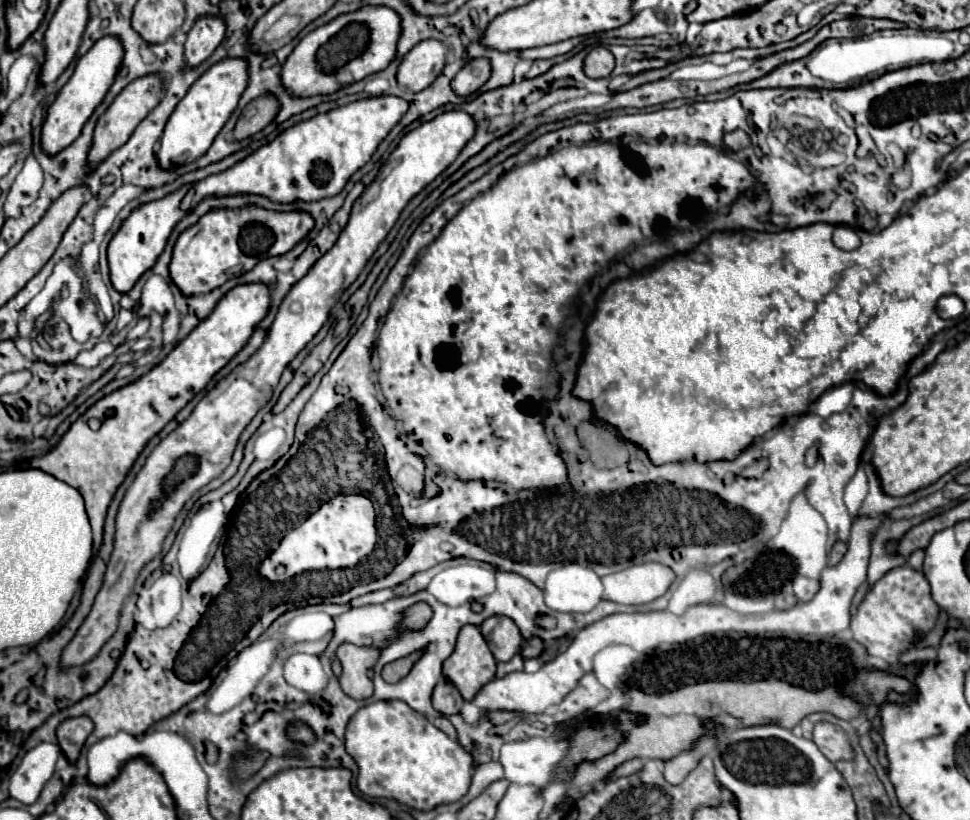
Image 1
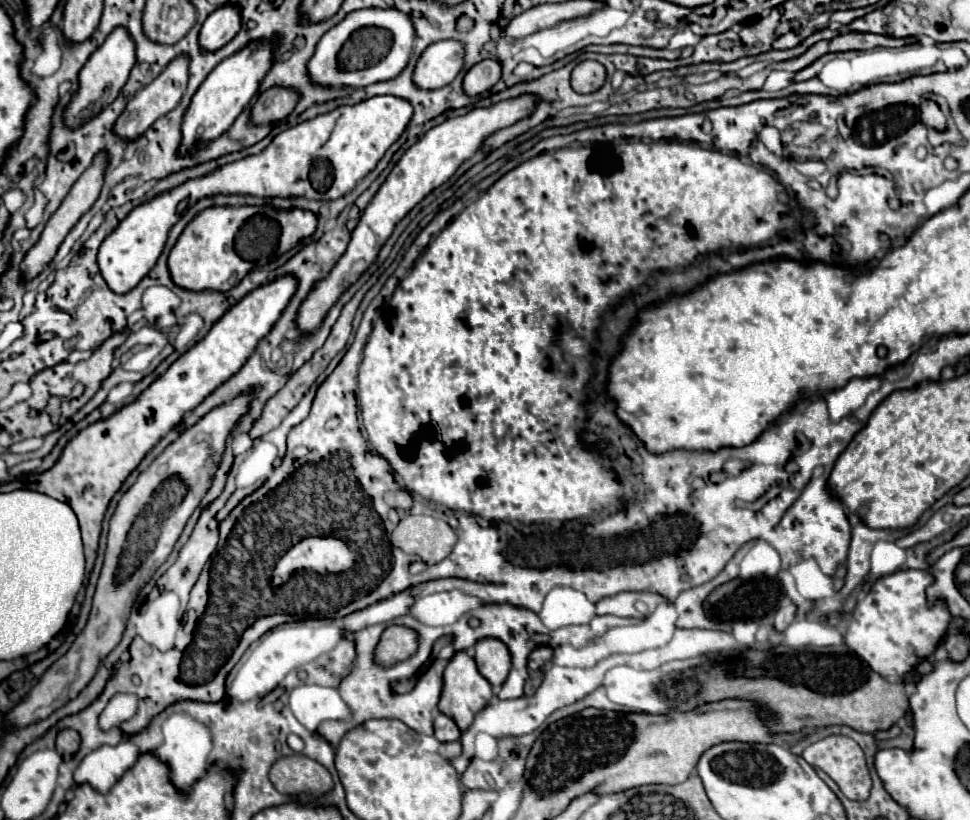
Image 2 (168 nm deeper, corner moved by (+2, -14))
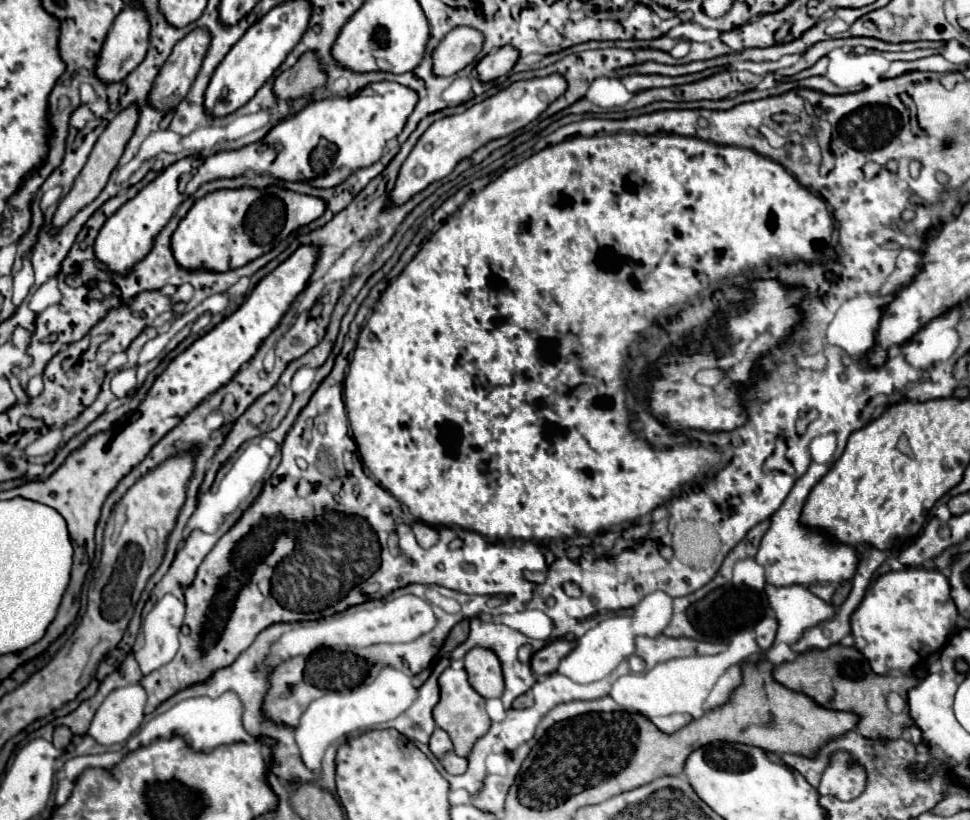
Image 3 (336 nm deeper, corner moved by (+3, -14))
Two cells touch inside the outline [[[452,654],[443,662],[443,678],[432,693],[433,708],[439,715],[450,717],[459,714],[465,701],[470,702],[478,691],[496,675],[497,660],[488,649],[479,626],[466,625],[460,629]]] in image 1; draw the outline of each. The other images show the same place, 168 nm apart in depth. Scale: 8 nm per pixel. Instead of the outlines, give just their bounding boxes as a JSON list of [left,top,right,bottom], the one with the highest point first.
[[443,626,497,702],[431,678,465,717]]

